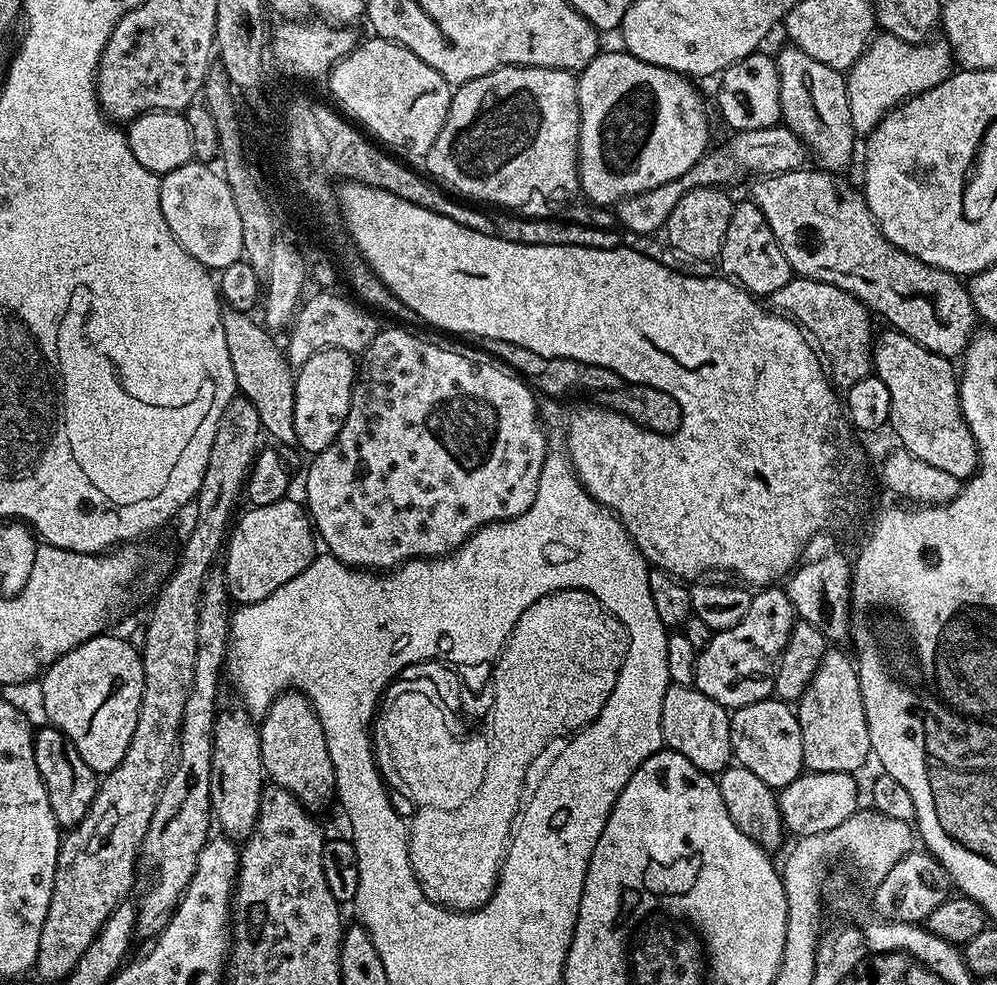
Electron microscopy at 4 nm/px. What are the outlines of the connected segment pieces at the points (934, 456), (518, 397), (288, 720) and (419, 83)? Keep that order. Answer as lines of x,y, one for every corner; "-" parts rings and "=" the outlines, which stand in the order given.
887,331
875,337
872,366
875,376
890,390
890,428
904,443
903,451
930,462
938,470
946,470
946,474
954,474
958,482
967,480
980,464
980,451
960,409
960,385
953,361
926,350
906,334
=
381,327
377,331
370,346
359,357
350,410
342,422
342,430
336,443
326,446
326,450
311,457
312,465
309,466
308,477
304,480
303,499
306,501
306,511
323,547
325,544
328,547
325,549
334,558
338,558
343,564
349,564
351,568
391,570
408,560
446,556
482,526
492,524
495,520
509,520
530,510
538,494
544,457
548,455
548,437
538,407
538,396
519,375
491,359
483,359
467,356
464,352
455,352
452,348
443,348
440,344
431,344
404,328
=
281,692
268,707
268,713
259,721
258,727
261,766
267,779
275,787
294,794
294,798
309,810
326,807
336,790
336,775
326,746
326,734
322,734
322,722
318,722
312,703
301,692
=
361,39
356,47
351,52
347,52
332,68
332,71
327,73
328,88
332,91
333,98
341,104
339,107
357,125
363,126
372,136
376,135
375,139
381,145
387,146
389,149
397,148
397,150
392,150
397,153
405,152
408,156
427,157
430,146
434,146
434,138
438,138
438,134
446,122
446,114
450,110
454,91
453,85
448,84
446,78
442,78
442,74
438,74
438,70
434,70
425,60
418,58
403,44
396,44
393,40
371,39

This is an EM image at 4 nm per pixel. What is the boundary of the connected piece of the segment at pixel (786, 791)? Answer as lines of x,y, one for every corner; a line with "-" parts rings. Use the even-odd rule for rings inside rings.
844,771
804,772
779,791
777,800
785,829
795,837
825,833
859,811
858,786
853,773

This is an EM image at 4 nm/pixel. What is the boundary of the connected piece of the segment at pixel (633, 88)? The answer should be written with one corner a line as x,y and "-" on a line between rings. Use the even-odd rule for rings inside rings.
626,50
620,52
601,51
579,73
576,81
578,90
578,106
580,107
580,192
592,204
609,204
615,206
625,196
637,196
646,190
654,190
654,186
662,186
666,182
674,182
686,174
709,151
708,144
708,112
704,109
704,100
696,93
696,88
689,77
666,70
662,66
654,66
634,58

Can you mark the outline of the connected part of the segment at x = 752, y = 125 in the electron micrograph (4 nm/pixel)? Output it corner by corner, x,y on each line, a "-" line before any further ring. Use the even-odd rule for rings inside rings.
764,50
751,52
746,58
734,62
719,73
720,93
716,96
716,104
720,107
720,116
736,132
746,130
762,130
775,128
781,123
780,118
780,79
776,69
776,61

